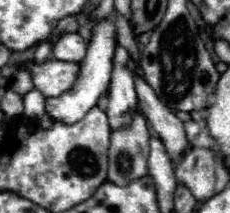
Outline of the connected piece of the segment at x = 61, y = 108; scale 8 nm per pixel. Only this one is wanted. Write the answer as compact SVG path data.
M114 17L96 23L92 41L88 43L88 53L86 53L84 61L80 63L80 75L78 75L74 87L70 91L58 95L58 97L46 99L46 113L50 115L52 121L62 121L64 125L72 125L74 121L80 121L98 103L100 95L104 91L108 91L110 73L112 73L112 59L114 59L114 47L116 47L114 33L116 33Z

